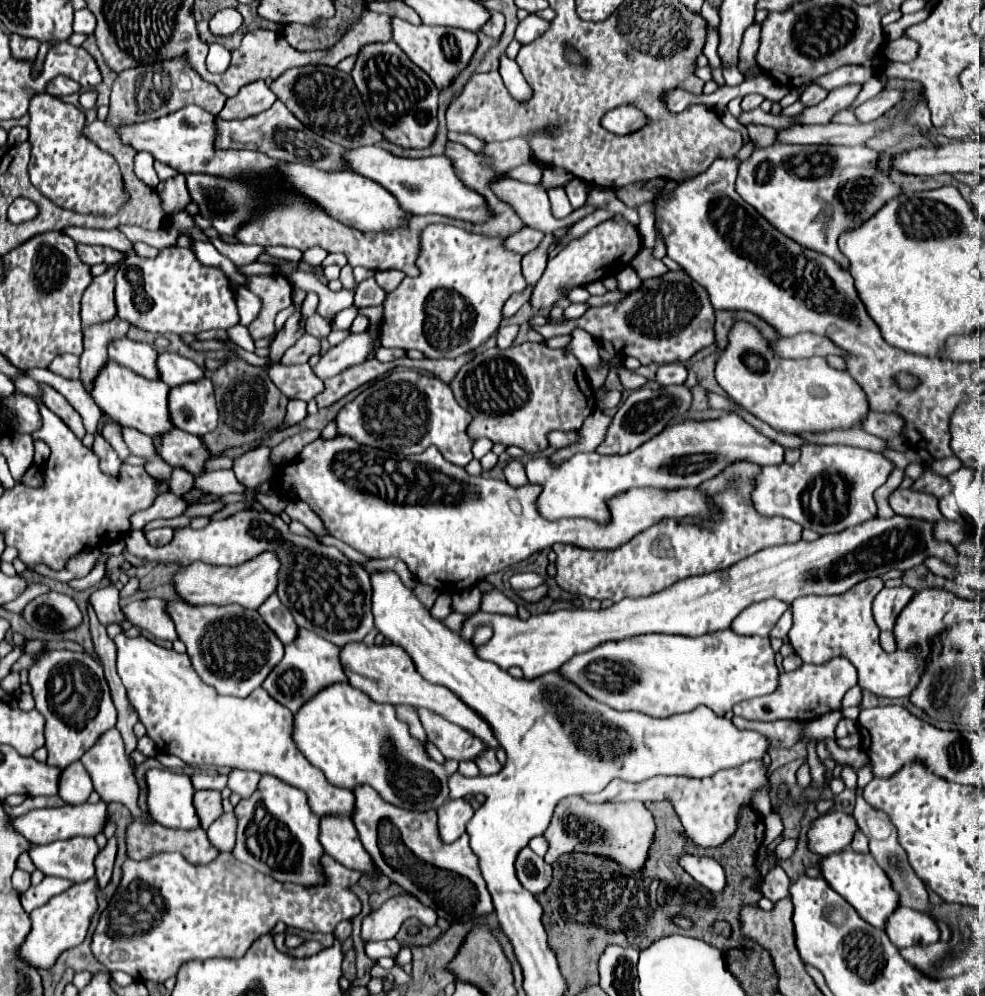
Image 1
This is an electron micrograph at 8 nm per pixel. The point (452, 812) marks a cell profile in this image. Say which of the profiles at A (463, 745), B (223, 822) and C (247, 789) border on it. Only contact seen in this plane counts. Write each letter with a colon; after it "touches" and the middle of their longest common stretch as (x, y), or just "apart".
A: apart
B: apart
C: apart

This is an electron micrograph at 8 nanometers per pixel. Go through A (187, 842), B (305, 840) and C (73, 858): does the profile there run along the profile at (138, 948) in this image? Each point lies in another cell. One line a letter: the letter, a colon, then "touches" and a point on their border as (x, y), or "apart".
A: touches (178, 854)
B: touches (282, 881)
C: apart

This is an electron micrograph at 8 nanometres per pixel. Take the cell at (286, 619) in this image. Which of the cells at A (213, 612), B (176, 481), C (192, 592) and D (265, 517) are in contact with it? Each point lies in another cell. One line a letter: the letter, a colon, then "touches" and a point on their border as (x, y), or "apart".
A: touches (270, 627)
B: apart
C: touches (265, 600)
D: touches (289, 610)

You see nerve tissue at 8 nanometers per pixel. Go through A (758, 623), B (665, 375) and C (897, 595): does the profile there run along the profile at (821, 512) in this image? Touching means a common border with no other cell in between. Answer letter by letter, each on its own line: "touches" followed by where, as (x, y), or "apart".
A: apart
B: apart
C: apart

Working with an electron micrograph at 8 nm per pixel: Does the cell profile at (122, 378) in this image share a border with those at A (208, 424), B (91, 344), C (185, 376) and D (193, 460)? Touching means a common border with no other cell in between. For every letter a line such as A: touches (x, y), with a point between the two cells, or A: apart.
A: touches (169, 409)
B: touches (97, 376)
C: touches (165, 383)
D: touches (164, 435)

